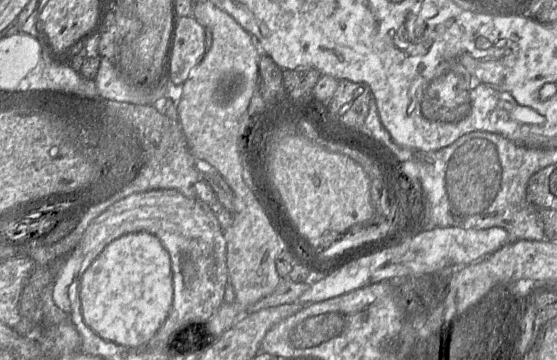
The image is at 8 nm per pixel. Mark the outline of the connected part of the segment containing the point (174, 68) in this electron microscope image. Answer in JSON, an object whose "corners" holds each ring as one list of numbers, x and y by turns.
{"corners":[[193,16,179,17,171,57,170,82,183,85,204,54,204,27]]}

